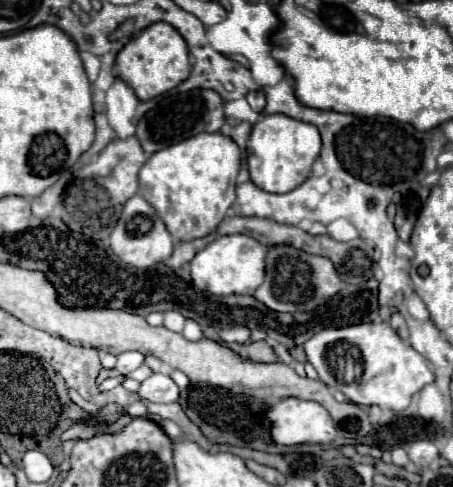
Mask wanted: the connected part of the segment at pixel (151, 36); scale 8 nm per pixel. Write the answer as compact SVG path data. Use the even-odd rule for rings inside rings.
M156 22L150 24L150 28L144 28L134 40L130 40L130 44L126 44L126 48L118 52L116 70L118 76L126 80L126 84L130 84L140 100L150 100L186 80L186 76L190 74L188 46L176 28L166 22Z

